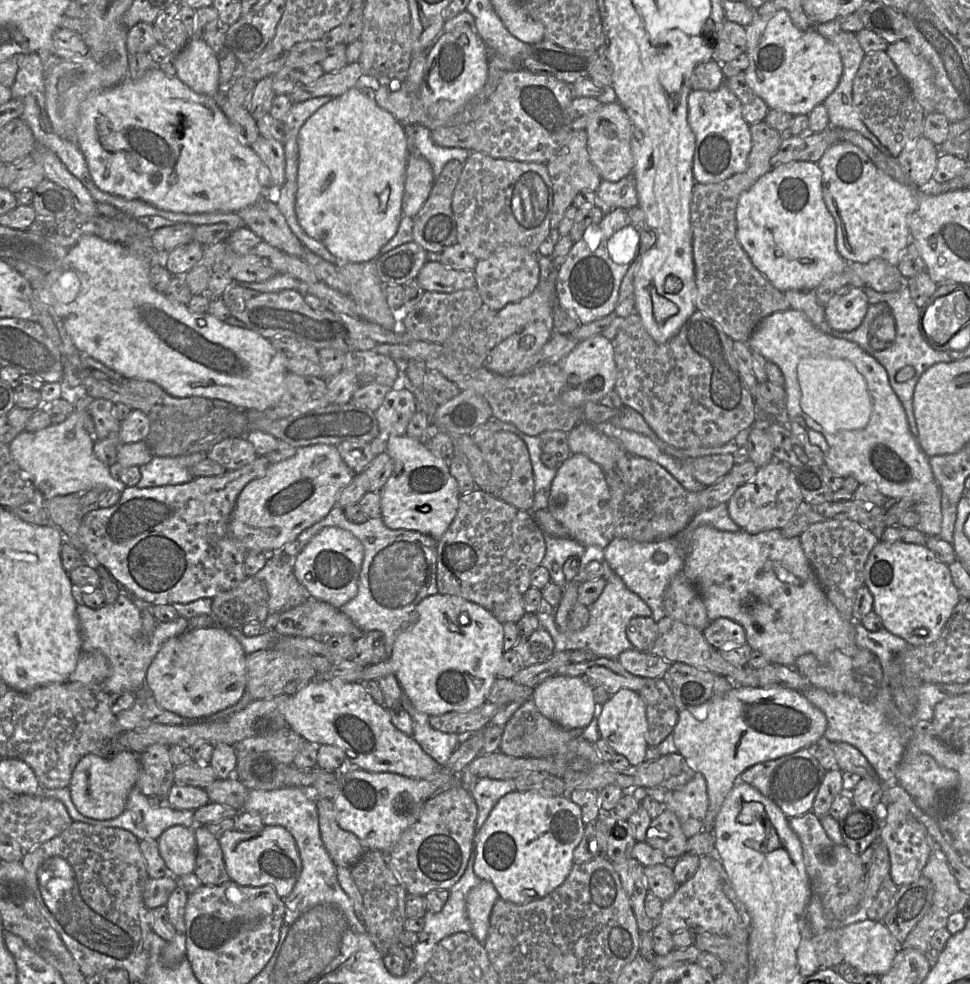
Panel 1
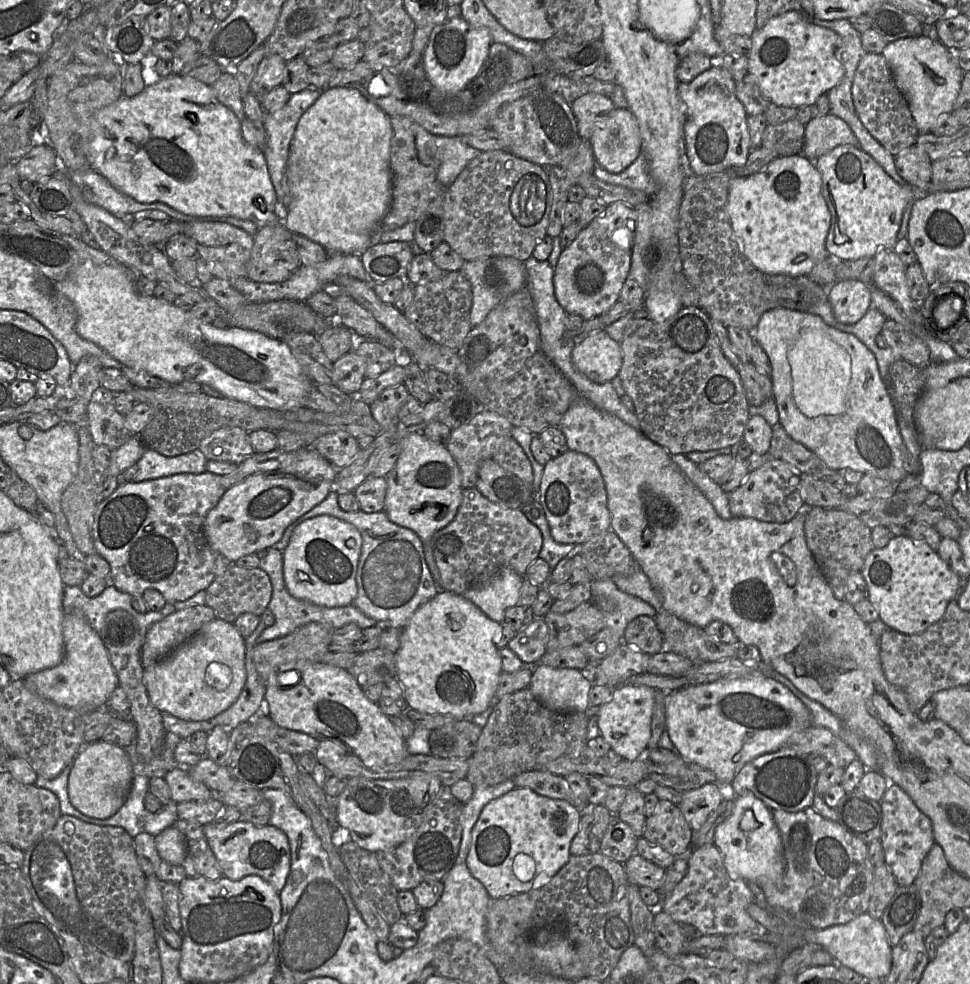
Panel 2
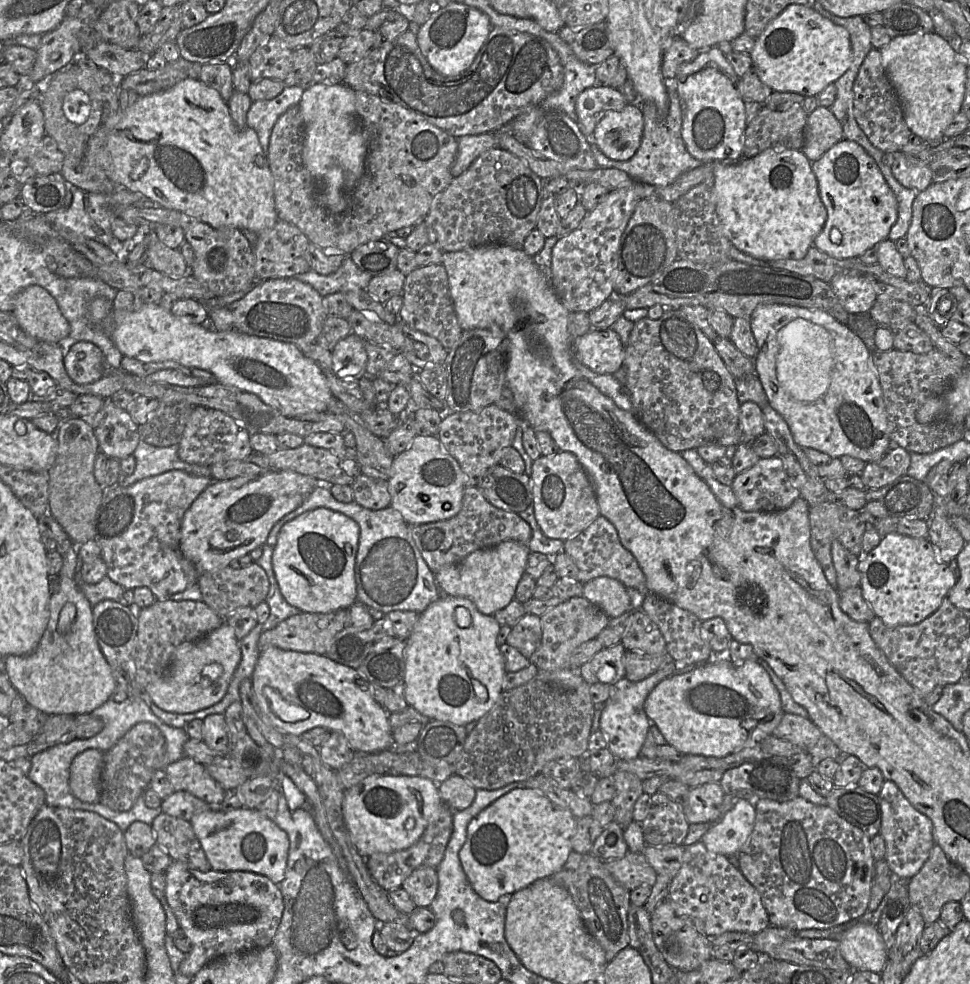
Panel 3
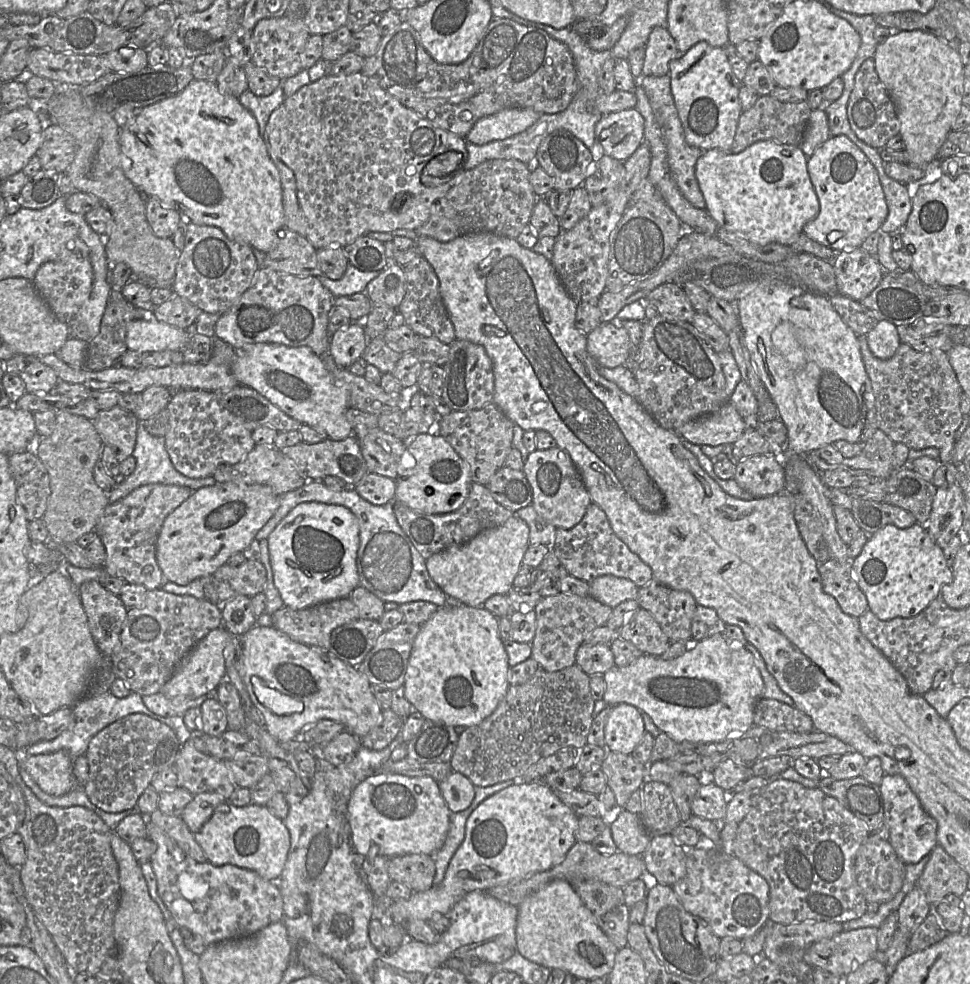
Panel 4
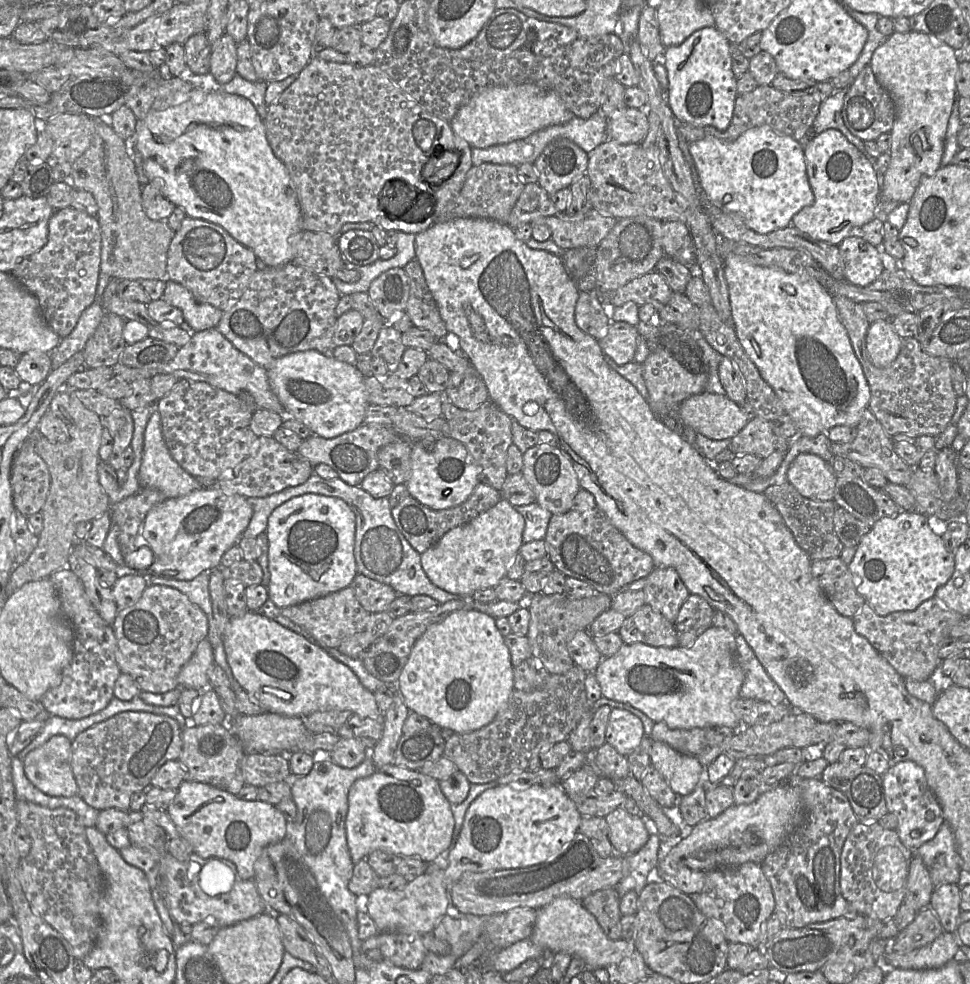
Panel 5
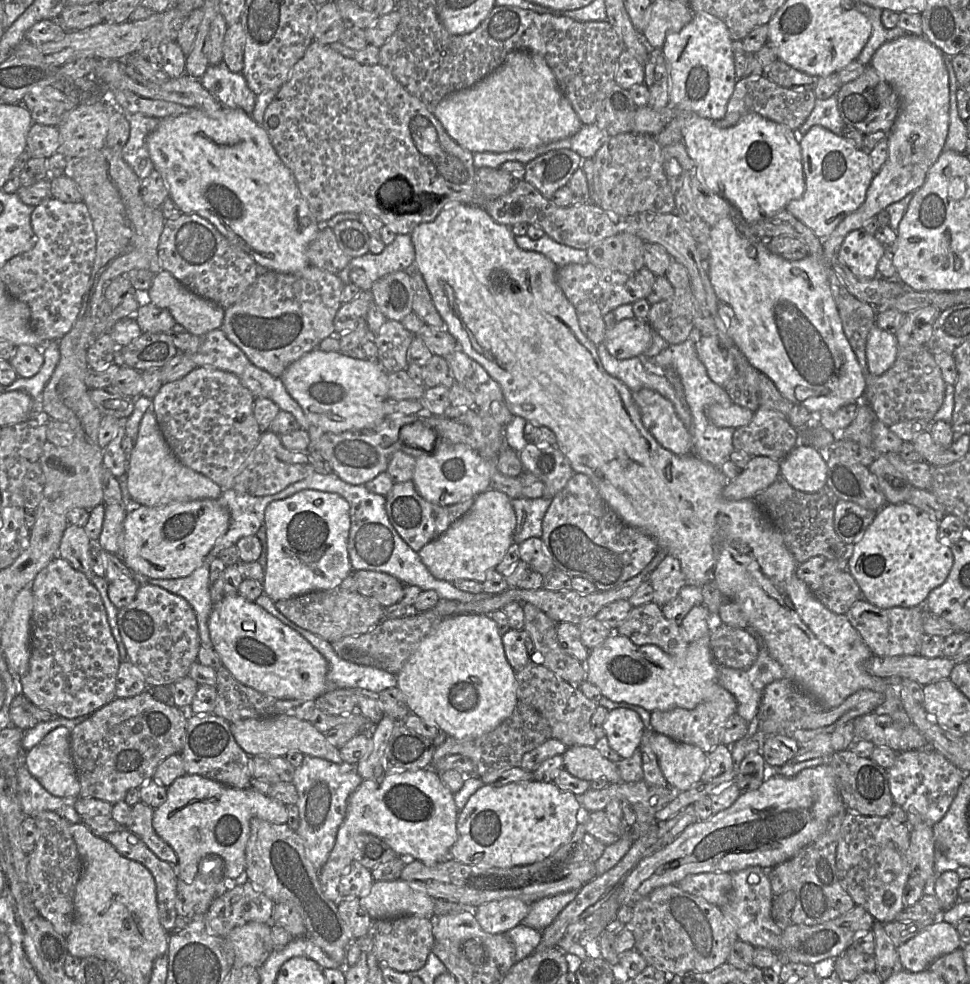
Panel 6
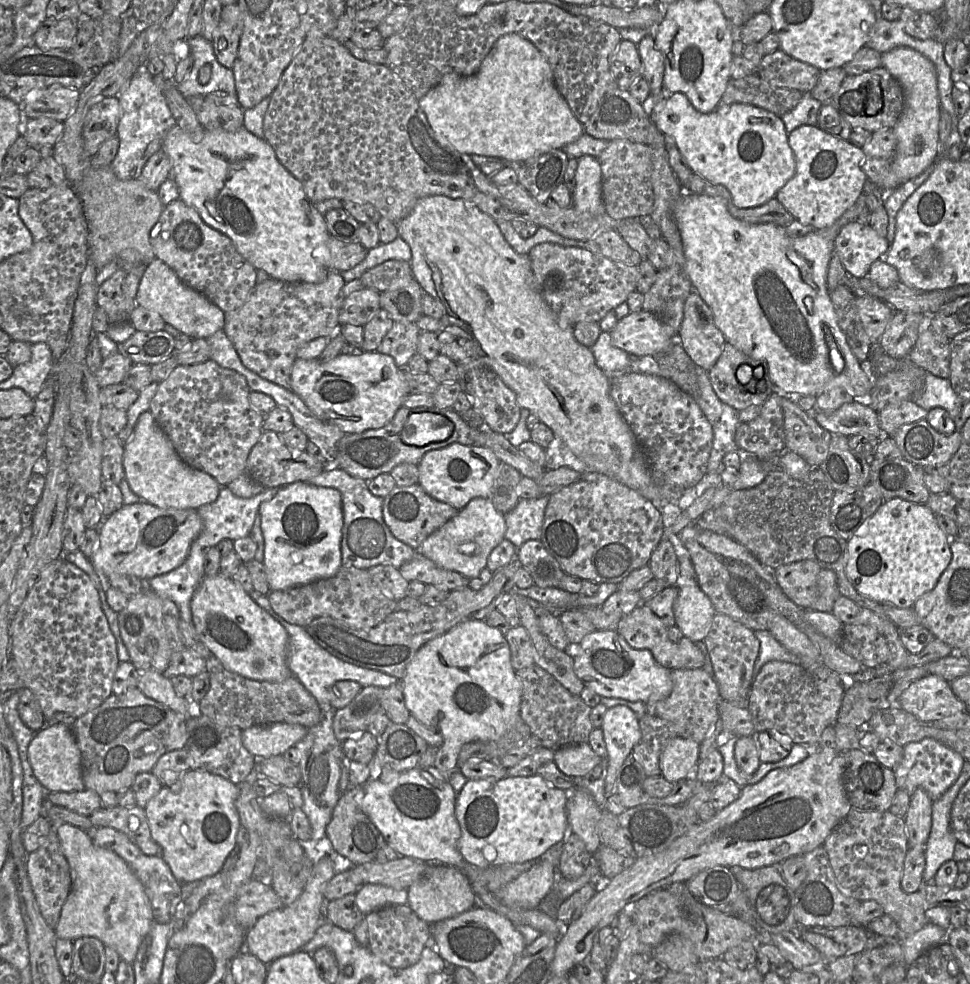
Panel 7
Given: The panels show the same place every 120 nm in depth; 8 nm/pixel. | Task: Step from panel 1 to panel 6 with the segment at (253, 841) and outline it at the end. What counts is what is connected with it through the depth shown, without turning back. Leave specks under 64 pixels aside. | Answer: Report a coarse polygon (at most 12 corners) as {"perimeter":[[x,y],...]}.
{"perimeter":[[186,773],[152,825],[177,880],[236,880],[250,820],[288,821],[281,801]]}

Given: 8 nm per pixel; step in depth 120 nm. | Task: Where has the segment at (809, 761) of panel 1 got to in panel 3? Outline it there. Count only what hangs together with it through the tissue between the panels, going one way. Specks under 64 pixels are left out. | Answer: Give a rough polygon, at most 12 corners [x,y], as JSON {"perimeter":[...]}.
{"perimeter":[[772,756],[728,769],[725,794],[786,802],[800,781],[788,758]]}

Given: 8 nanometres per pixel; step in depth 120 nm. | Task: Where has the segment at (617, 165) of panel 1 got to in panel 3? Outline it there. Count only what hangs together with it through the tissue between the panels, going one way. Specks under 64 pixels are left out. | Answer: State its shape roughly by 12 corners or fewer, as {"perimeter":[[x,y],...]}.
{"perimeter":[[637,105],[608,112],[593,143],[609,159],[639,149],[644,117]]}

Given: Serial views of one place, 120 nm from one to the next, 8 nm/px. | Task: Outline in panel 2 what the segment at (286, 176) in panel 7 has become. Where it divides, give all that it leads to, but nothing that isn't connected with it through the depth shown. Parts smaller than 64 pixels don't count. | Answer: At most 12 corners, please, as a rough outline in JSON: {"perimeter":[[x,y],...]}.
{"perimeter":[[170,74],[99,109],[91,168],[141,203],[275,223],[263,151]]}

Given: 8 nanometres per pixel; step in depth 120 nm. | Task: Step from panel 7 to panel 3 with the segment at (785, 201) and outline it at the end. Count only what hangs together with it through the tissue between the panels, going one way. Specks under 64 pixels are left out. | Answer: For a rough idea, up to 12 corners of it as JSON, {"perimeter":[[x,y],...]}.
{"perimeter":[[844,139],[812,162],[827,220],[813,245],[859,258],[888,239],[898,202]]}

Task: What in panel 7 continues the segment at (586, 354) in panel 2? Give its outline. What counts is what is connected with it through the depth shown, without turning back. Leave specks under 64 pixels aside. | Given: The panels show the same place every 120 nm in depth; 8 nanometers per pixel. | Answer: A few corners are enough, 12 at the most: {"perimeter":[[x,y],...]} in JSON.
{"perimeter":[[644,310],[619,320],[615,347],[638,358],[673,344],[660,321]]}

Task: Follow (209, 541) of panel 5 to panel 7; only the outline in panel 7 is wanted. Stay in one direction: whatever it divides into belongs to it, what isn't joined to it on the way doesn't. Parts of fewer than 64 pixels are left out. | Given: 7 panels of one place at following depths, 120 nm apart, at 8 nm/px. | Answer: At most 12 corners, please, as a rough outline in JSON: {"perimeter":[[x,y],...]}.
{"perimeter":[[124,504],[96,526],[99,577],[182,565],[197,509]]}

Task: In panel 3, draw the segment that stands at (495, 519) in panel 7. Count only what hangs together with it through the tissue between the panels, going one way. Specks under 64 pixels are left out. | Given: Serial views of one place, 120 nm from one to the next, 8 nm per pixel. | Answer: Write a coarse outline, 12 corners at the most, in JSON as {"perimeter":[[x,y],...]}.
{"perimeter":[[528,545],[474,551],[434,573],[449,596],[494,615],[515,599]]}

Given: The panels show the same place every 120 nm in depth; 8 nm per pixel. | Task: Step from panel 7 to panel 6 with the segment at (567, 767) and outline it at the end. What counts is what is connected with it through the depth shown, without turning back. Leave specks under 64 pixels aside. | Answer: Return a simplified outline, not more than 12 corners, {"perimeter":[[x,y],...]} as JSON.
{"perimeter":[[571,746],[563,768],[589,782],[620,783],[617,765],[595,747]]}

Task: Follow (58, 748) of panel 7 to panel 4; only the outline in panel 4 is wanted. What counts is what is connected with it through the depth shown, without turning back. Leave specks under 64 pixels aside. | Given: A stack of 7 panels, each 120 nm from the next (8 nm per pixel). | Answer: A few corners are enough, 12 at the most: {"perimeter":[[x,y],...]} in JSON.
{"perimeter":[[65,750],[30,755],[21,764],[47,794],[74,790]]}

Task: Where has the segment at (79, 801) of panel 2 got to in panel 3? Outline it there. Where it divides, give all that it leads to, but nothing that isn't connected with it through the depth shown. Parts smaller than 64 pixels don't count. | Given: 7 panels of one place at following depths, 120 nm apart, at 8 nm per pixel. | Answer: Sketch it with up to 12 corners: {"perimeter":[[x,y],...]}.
{"perimeter":[[87,749],[70,766],[69,786],[99,803],[104,752]]}

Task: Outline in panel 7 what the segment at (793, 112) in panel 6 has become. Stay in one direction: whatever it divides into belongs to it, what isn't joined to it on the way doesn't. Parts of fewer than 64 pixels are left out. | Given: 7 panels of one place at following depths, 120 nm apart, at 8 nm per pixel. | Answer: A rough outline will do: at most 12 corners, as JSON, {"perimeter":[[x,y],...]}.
{"perimeter":[[757,73],[730,79],[718,106],[748,104],[780,117],[803,99]]}

